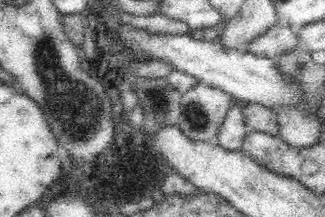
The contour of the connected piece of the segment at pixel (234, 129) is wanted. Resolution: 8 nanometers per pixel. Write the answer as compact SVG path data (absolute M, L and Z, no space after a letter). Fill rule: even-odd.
M237 101L230 103L229 113L219 129L219 146L226 151L241 151L248 131L243 120L243 105Z

